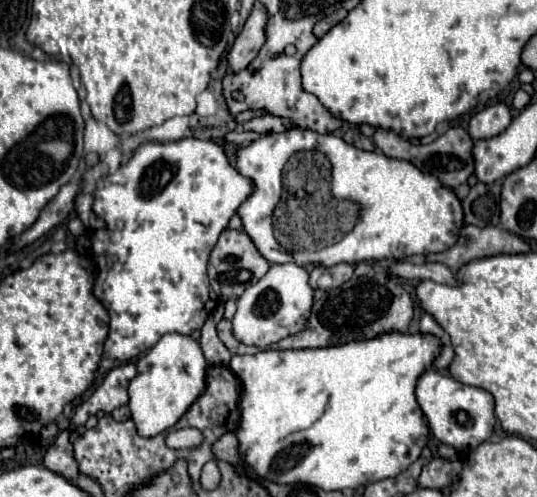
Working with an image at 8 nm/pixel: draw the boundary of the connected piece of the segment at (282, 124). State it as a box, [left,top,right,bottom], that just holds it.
[241,114,289,135]

